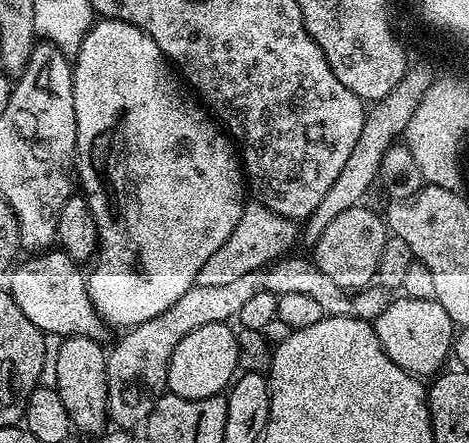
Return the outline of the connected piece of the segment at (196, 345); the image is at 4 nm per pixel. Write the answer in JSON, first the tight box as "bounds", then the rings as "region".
{"bounds":[168,323,239,398],"region":[[[228,323],[199,326],[191,330],[175,346],[171,354],[168,391],[179,398],[211,398],[222,395],[232,385],[239,372],[237,333]]]}

